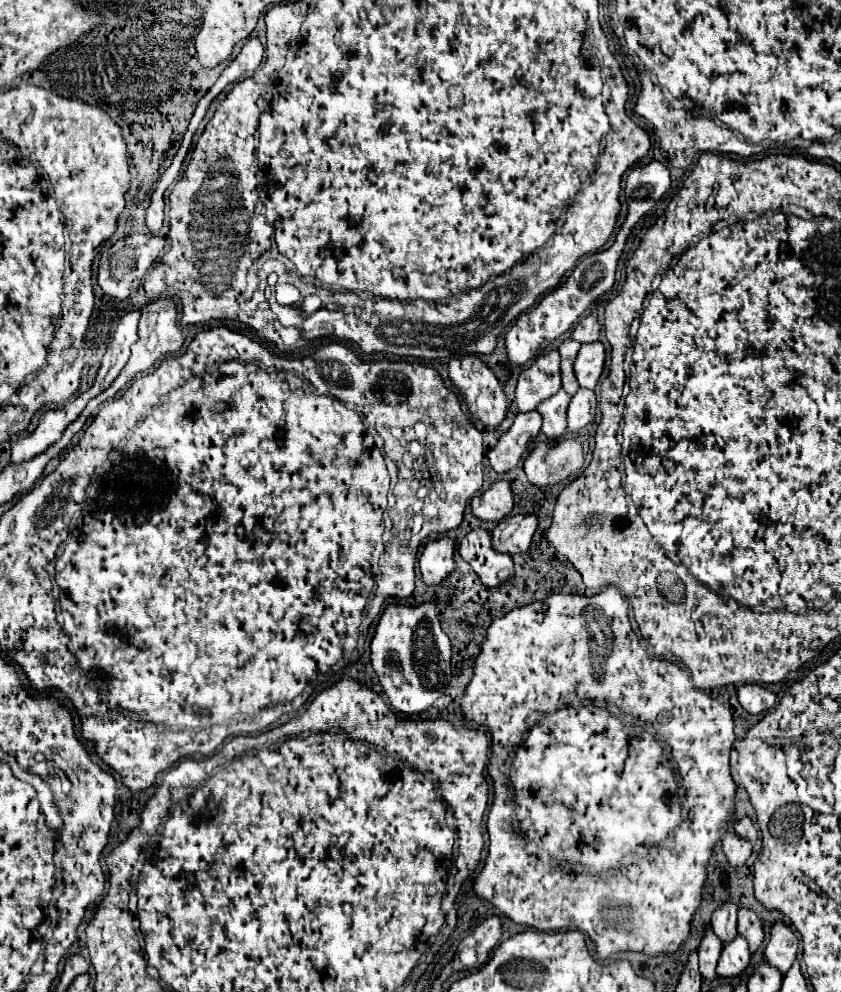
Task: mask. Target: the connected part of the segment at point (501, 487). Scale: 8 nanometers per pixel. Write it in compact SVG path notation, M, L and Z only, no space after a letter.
M508 480L492 482L484 492L476 494L470 502L476 518L484 522L500 522L506 514L512 512L514 500Z

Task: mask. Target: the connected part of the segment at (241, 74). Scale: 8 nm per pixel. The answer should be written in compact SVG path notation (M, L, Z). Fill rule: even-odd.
M250 38L242 50L238 52L238 56L230 62L230 66L220 74L218 80L222 80L224 88L238 82L238 80L244 80L248 78L256 68L258 64L262 62L262 54L264 54L264 48L262 48L262 42L260 38ZM230 82L230 84L226 84Z

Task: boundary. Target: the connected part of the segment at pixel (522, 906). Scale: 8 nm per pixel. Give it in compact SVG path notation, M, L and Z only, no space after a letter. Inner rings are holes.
M610 586L610 588L606 588L604 592L600 592L600 594L596 594L596 596L590 596L590 598L588 598L588 596L578 596L578 594L552 594L552 596L548 596L546 600L532 602L532 604L522 606L522 608L514 608L512 612L504 614L502 618L494 620L494 622L490 624L490 628L488 628L486 642L482 644L482 652L480 652L480 656L476 658L474 676L472 676L472 680L470 680L470 684L468 684L468 690L466 690L466 694L464 694L462 702L460 702L460 708L462 708L462 712L466 714L466 718L474 720L476 724L484 724L484 726L488 726L490 732L492 732L492 754L490 754L490 766L488 766L488 770L490 770L490 776L492 776L494 782L496 782L496 798L494 798L494 804L492 804L490 814L488 814L488 822L486 822L486 830L488 830L488 834L490 834L488 858L486 858L486 864L484 864L482 872L474 878L474 890L476 890L476 894L478 894L480 898L492 902L502 914L506 914L510 920L514 920L514 922L518 922L518 924L528 924L528 926L534 926L536 930L542 930L542 932L550 932L550 930L568 930L568 928L572 928L572 930L580 930L580 932L584 932L584 934L588 934L588 936L594 940L600 958L610 958L610 956L614 956L614 954L618 954L618 952L630 952L630 950L632 950L632 952L642 952L642 954L648 954L648 956L674 954L674 952L680 948L680 944L688 938L688 934L690 934L692 914L694 914L696 908L700 906L700 900L702 900L702 886L704 886L704 880L706 880L706 862L708 862L710 856L712 856L712 846L714 846L714 842L718 842L718 840L724 836L724 832L732 830L732 824L734 824L734 820L736 820L736 814L734 814L734 790L736 790L736 784L734 784L734 780L732 780L732 776L730 776L730 766L728 766L728 758L730 758L730 750L732 750L732 742L734 742L734 722L732 722L732 712L730 712L730 708L724 706L724 704L720 704L720 702L716 702L716 700L712 700L712 698L706 696L704 692L700 692L700 690L692 684L692 678L686 674L686 670L682 670L678 664L672 664L672 662L668 662L668 660L660 660L660 658L648 656L648 652L640 646L638 636L632 632L632 626L630 626L630 620L628 620L628 602L626 602L626 598L620 594L620 590L618 590L616 586ZM512 666L528 666L528 680L514 680L514 696L512 696ZM542 714L550 714L550 716L546 716L544 722L536 722ZM584 714L598 714L598 722L594 722L594 718L592 718L592 732L596 730L596 732L598 732L596 736L600 736L600 730L602 730L604 740L584 740L584 738L586 738L586 736L584 736ZM656 736L664 742L664 746L670 748L670 758L672 758L676 770L680 772L680 776L678 776L678 772L668 764L666 754L664 754L664 748L662 748L660 740L656 740ZM514 754L516 754L516 758L514 758L514 764L512 764L512 774L508 774L508 766L506 766L506 762L508 762L510 756L514 756ZM678 780L680 780L680 790L682 790L682 810L684 810L684 816L686 816L686 820L688 820L688 830L674 830L676 826L680 826L680 824L684 822L682 812L680 812L680 800L676 800L678 796L672 796L672 794L678 790ZM520 832L524 834L526 842L534 842L534 844L538 846L540 854L550 854L550 856L554 856L556 860L576 862L576 864L582 864L582 866L576 866L576 864L560 864L560 862L550 862L550 860L540 860L540 856L532 856L532 854L528 854L526 848L524 848L526 844L524 844L524 838L520 836ZM584 866L592 866L592 868L598 870L598 872L606 872L608 868L612 868L612 870L608 870L606 874L598 874L598 872L594 872L592 868L584 868Z

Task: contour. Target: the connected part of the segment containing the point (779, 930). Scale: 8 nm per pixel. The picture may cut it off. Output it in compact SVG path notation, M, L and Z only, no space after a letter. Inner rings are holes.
M784 920L774 922L770 928L770 940L764 948L764 956L770 960L770 964L776 964L776 968L780 968L780 972L784 974L796 960L796 950L796 932Z

